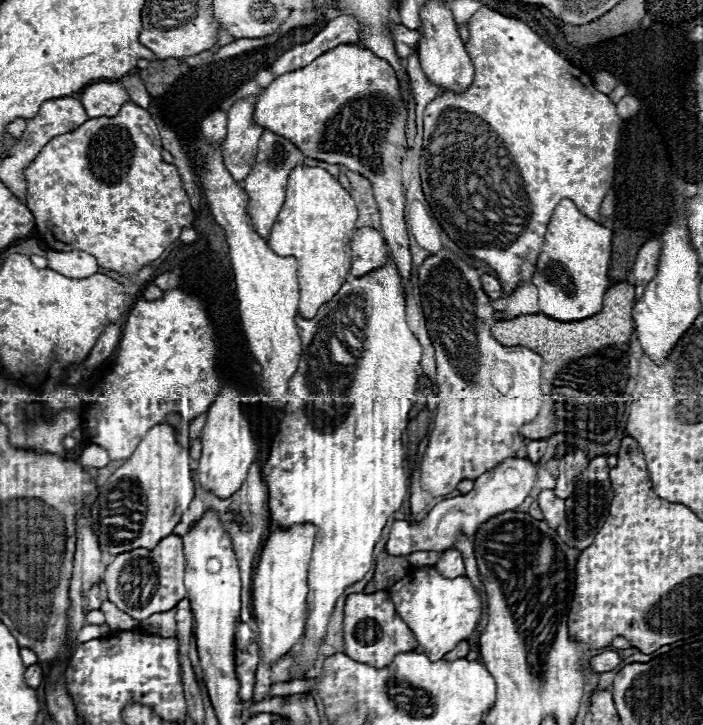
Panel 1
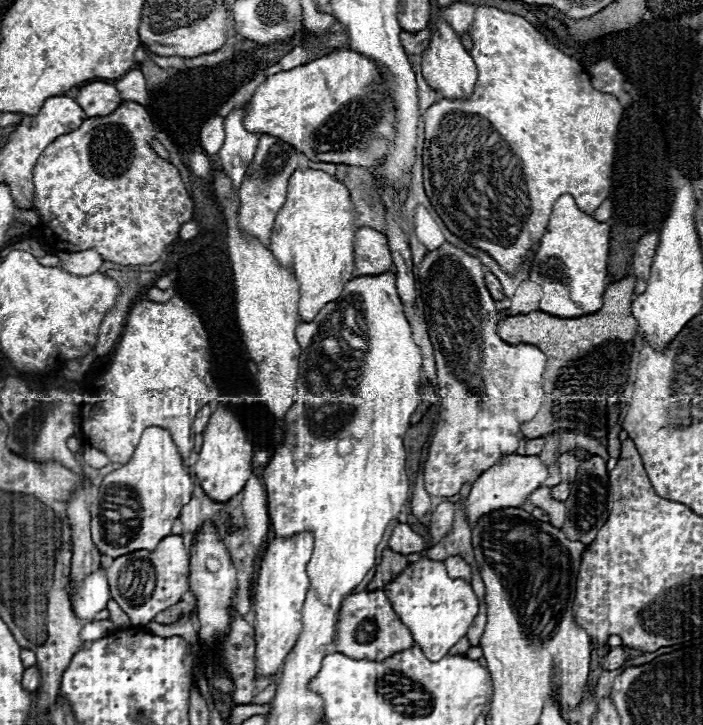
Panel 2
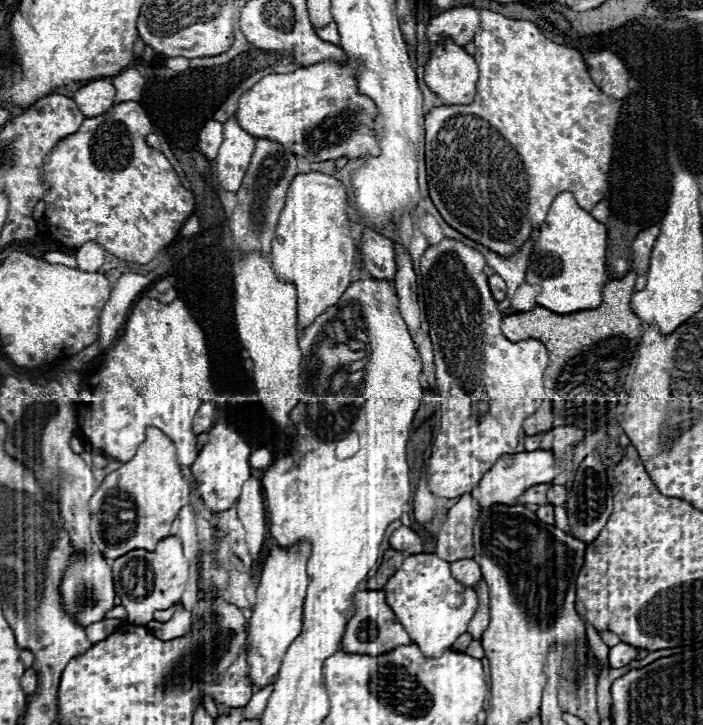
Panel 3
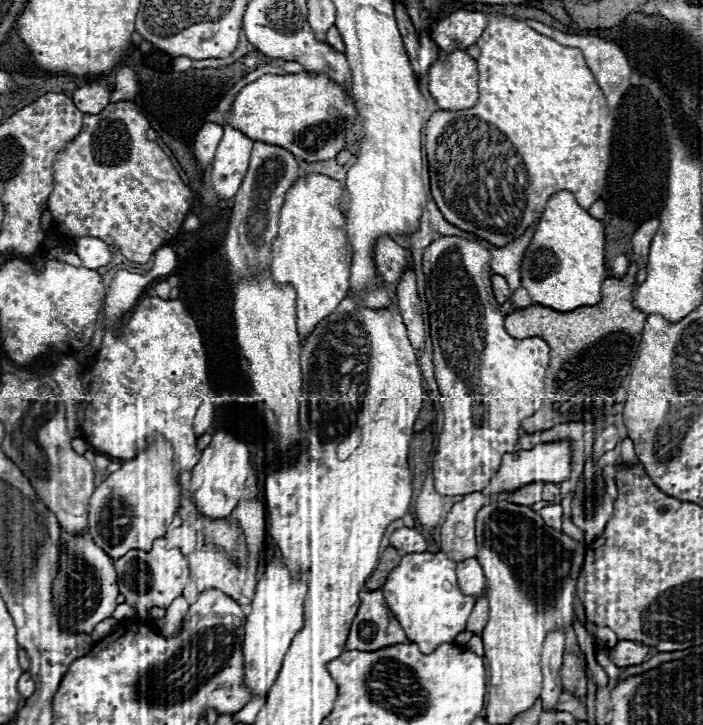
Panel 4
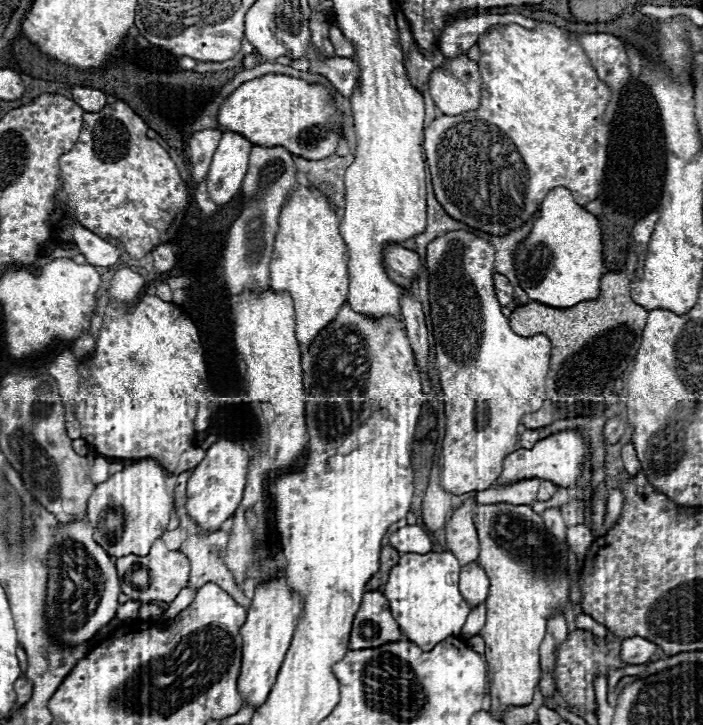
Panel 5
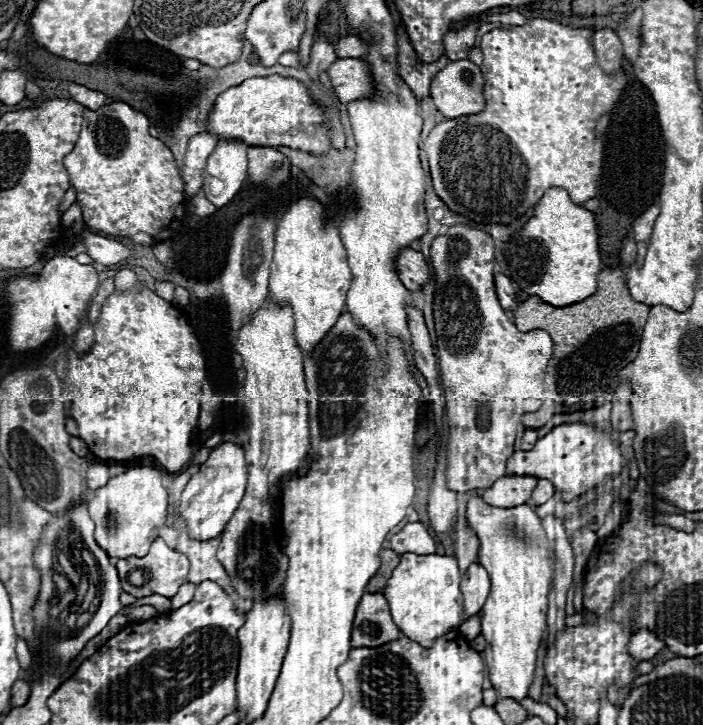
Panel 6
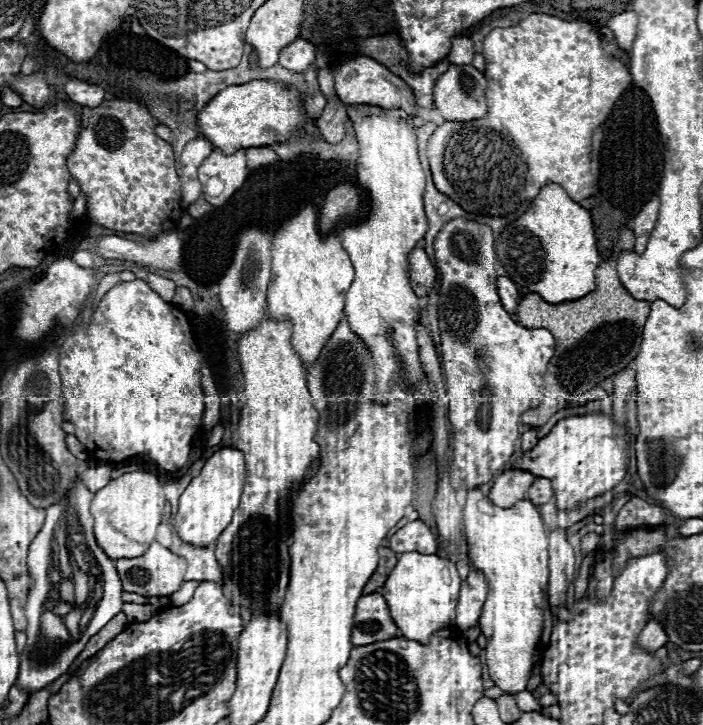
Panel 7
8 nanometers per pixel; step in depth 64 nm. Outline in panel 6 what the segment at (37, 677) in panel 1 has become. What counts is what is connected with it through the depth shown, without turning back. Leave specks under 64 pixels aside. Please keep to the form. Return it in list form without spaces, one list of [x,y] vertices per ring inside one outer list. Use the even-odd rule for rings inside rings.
[[[18,680],[12,686],[12,708],[24,706],[28,702],[28,696],[30,696],[30,684],[24,680]]]

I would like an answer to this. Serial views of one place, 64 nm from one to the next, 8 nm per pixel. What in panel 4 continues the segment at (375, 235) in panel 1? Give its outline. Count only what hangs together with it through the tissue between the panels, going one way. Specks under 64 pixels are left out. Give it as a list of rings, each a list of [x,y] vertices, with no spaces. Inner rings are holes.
[[[380,238],[374,250],[376,270],[388,284],[398,284],[402,274],[412,268],[412,254],[398,246],[392,238]]]

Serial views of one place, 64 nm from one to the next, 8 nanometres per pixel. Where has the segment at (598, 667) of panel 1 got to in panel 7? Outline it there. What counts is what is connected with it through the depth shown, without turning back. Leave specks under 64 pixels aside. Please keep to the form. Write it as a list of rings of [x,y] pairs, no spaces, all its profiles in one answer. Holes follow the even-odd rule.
[[[650,620],[638,638],[638,646],[644,650],[652,650],[652,652],[662,648],[666,642],[668,642],[668,636],[664,632],[664,626],[658,620]]]

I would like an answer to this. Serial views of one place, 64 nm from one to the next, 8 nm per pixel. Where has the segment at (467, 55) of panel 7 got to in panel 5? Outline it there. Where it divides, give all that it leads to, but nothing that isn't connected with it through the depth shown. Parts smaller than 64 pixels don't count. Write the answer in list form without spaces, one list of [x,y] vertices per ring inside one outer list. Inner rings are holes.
[[[484,14],[484,16],[460,16],[452,20],[448,26],[444,26],[440,44],[442,54],[446,58],[462,56],[470,50],[470,46],[476,44],[478,36],[494,26],[494,24],[520,24],[524,28],[534,28],[536,20],[530,20],[522,14]]]

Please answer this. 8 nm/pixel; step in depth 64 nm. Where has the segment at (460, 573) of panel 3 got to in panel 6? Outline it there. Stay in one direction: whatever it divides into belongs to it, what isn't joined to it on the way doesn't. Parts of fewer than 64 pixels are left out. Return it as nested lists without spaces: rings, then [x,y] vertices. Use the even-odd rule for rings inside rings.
[[[472,564],[464,574],[462,574],[462,582],[460,582],[460,590],[462,590],[462,596],[464,596],[464,614],[462,618],[468,620],[472,616],[476,616],[486,598],[488,598],[488,592],[490,592],[490,578],[486,574],[486,570],[478,564]]]

